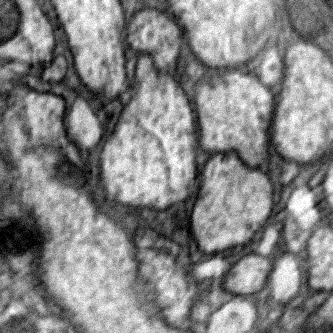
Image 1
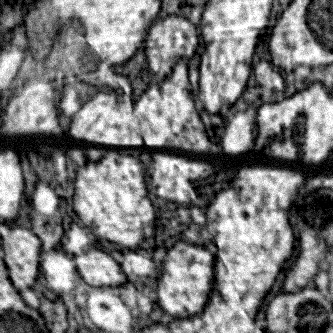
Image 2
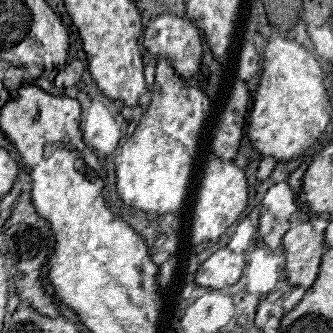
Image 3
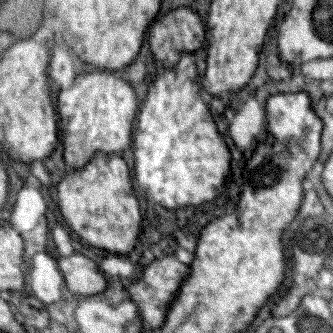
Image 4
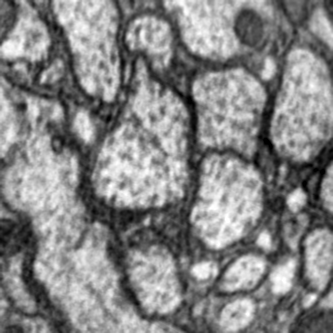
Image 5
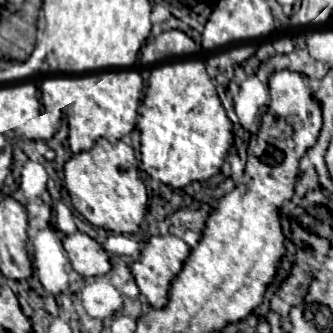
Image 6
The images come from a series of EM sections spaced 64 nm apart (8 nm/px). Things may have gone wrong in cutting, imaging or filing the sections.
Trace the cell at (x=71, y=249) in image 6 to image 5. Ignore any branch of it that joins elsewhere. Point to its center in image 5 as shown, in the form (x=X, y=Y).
(x=245, y=272)

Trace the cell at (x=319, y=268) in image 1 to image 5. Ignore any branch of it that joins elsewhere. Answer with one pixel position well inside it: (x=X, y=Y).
(x=318, y=249)

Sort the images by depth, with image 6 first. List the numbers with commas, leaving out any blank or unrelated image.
6, 4, 1, 3, 2, 5

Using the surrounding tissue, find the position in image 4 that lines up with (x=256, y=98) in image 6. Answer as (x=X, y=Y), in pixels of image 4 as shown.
(x=250, y=121)

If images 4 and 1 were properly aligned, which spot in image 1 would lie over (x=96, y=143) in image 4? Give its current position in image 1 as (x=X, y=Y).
(x=236, y=143)

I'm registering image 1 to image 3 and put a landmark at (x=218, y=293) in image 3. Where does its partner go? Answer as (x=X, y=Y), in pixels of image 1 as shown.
(x=243, y=298)

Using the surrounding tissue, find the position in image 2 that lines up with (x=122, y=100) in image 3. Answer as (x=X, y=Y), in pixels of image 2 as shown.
(x=218, y=105)

